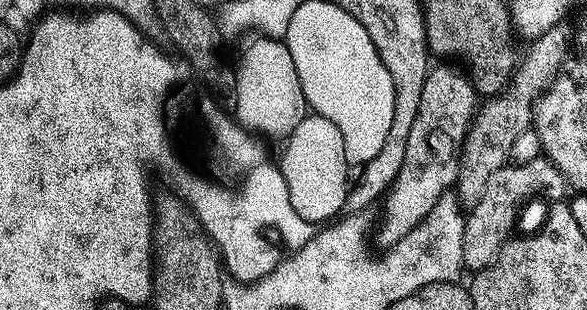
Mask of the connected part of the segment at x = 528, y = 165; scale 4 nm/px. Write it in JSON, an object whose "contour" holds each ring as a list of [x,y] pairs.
{"contour":[[[540,155],[528,161],[520,160],[518,164],[506,163],[499,170],[493,171],[481,199],[466,214],[463,223],[463,263],[468,270],[478,271],[495,262],[501,247],[516,232],[515,224],[519,221],[519,212],[526,201],[542,193],[552,197],[550,200],[555,203],[562,202],[568,196],[567,180],[546,157]]]}

